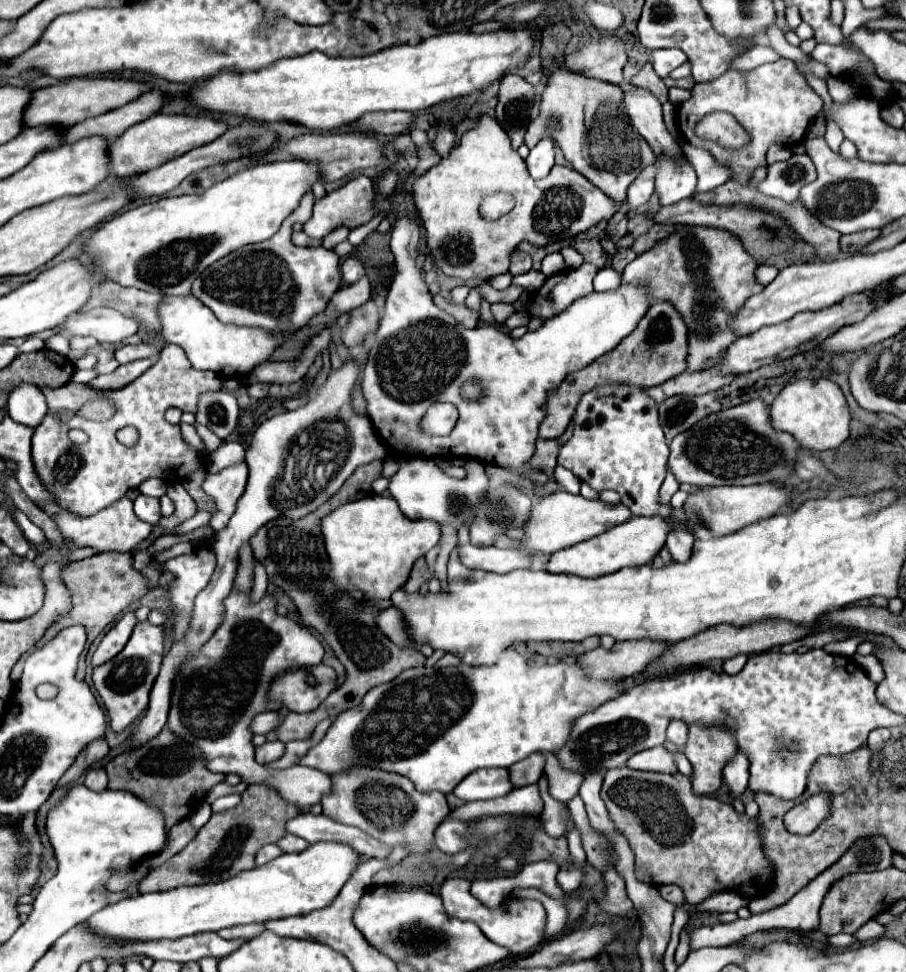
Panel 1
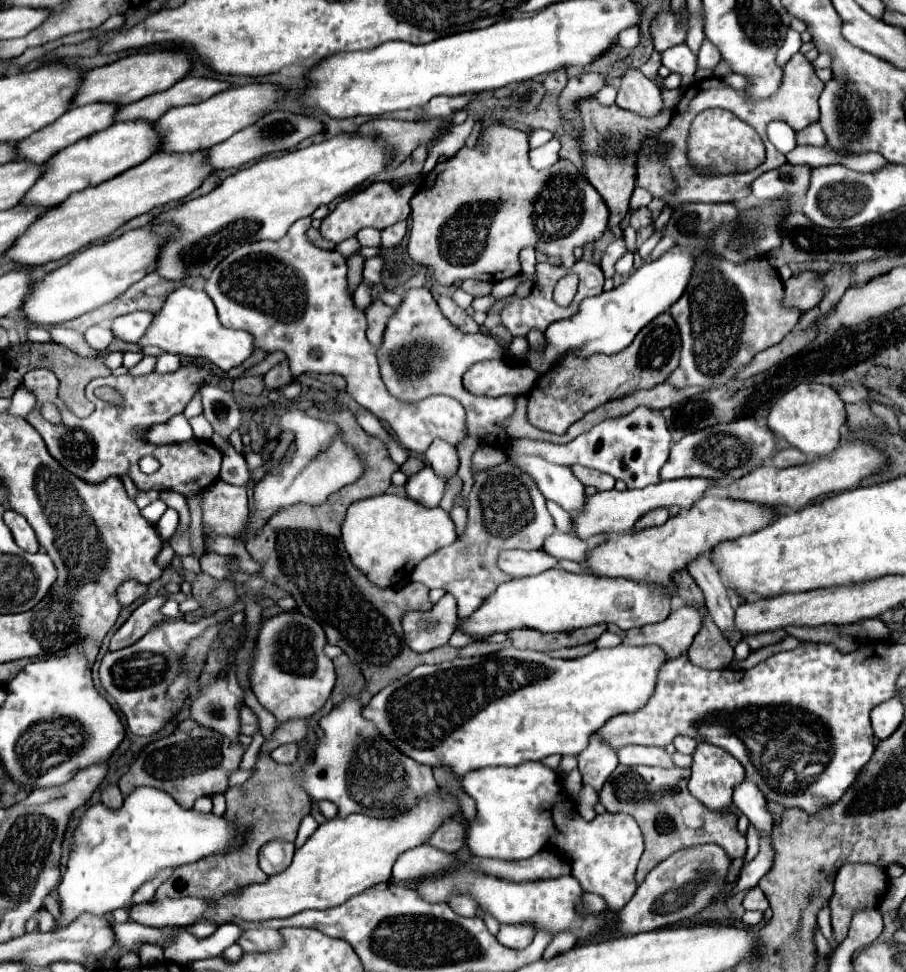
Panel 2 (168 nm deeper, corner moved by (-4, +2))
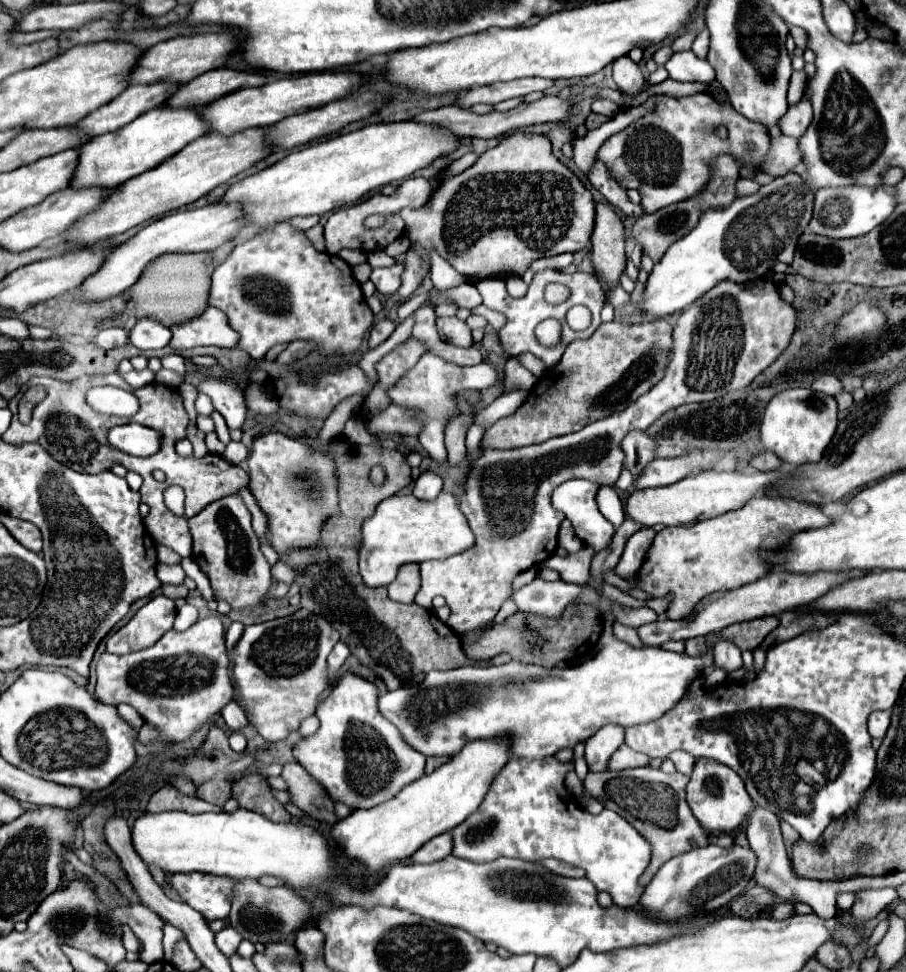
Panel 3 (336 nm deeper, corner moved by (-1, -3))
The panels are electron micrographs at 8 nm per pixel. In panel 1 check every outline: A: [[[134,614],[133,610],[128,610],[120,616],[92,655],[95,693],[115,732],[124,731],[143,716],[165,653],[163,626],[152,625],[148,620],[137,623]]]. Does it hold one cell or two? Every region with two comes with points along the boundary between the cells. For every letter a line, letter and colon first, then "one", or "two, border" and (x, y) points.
A: two, border (137, 624), (131, 630), (125, 645), (109, 660), (94, 668)

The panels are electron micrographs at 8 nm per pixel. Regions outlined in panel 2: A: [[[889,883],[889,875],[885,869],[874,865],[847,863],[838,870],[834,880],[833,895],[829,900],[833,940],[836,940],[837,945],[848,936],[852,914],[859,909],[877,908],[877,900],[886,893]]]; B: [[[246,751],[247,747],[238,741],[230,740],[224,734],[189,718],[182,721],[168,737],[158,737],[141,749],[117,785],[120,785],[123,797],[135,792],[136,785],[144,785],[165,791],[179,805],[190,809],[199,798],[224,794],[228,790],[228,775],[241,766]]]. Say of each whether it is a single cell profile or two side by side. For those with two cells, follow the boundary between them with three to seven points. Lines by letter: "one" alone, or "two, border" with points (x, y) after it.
A: one
B: one

